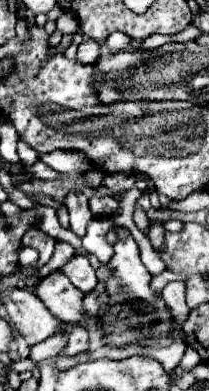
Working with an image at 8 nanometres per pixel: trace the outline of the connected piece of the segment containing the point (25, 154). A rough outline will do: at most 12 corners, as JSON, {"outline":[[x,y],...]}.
{"outline":[[23,141],[17,153],[24,165],[33,165],[39,154]]}

